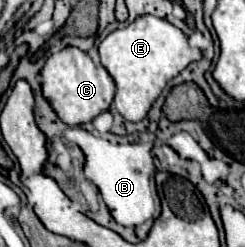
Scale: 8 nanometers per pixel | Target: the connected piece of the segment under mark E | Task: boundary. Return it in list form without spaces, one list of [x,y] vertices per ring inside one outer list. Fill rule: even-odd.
[[[139,16],[129,26],[117,28],[107,38],[103,38],[99,44],[99,56],[103,68],[109,72],[117,86],[117,112],[129,122],[139,122],[147,116],[151,104],[163,92],[165,84],[183,68],[187,68],[187,64],[201,58],[201,50],[191,48],[187,36],[165,18]]]

